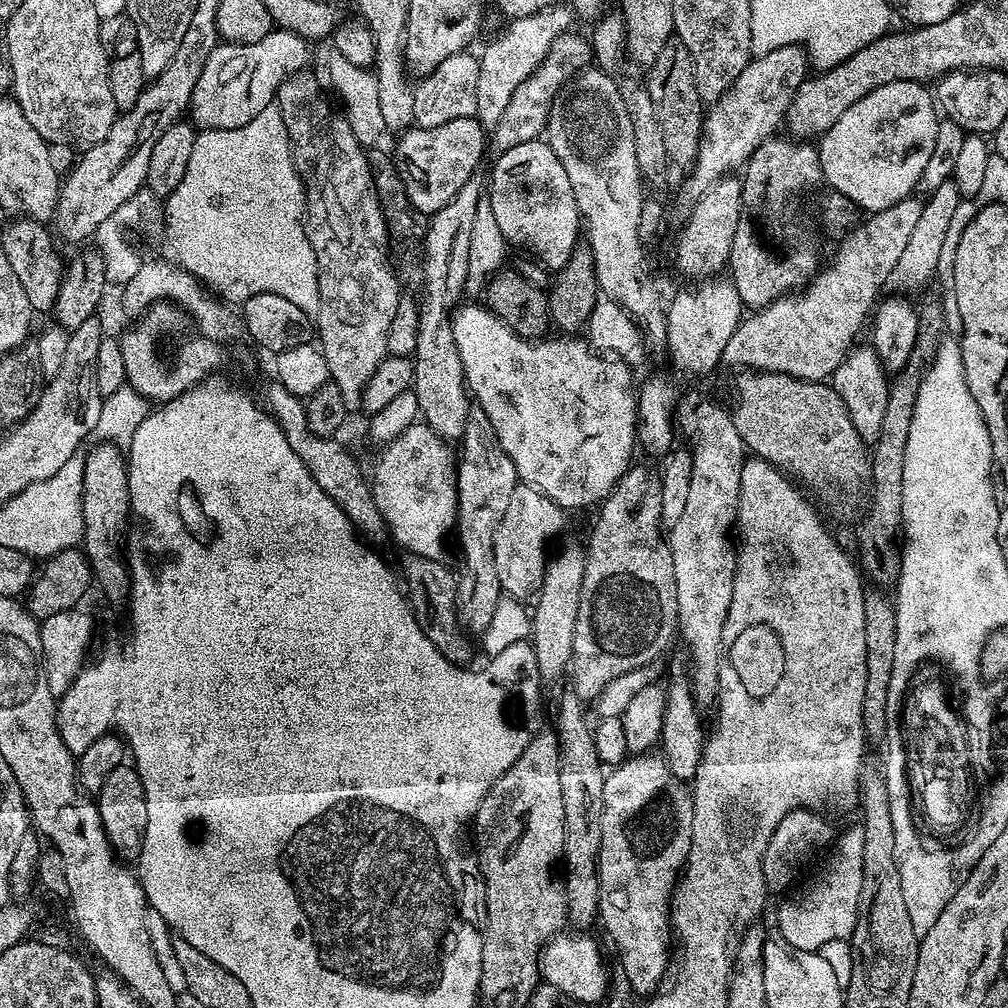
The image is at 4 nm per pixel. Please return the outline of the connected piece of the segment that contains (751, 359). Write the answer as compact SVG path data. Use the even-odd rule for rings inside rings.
M909 198L900 200L894 206L881 212L871 213L865 224L857 223L847 233L849 236L841 242L840 249L837 250L836 257L832 260L832 265L829 268L821 267L808 281L803 291L799 294L783 296L770 306L753 311L741 319L730 342L726 342L723 363L725 365L741 364L738 366L744 370L783 373L799 380L816 383L829 379L837 366L852 351L854 347L852 339L859 334L863 324L865 327L870 313L878 303L878 297L881 295L879 294L880 287L885 287L888 275L892 273L894 266L898 266L898 258L902 258L902 253L906 251L906 245L910 243L910 234L914 234L916 223L921 215L921 201Z

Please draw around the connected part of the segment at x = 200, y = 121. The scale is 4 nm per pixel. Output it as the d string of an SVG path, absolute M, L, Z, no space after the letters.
M274 30L262 38L262 42L253 44L217 43L216 48L206 58L206 66L202 66L202 74L198 74L198 82L194 85L194 94L188 103L190 120L197 129L234 130L238 126L246 126L250 118L258 118L262 110L273 107L278 86L288 75L303 69L308 60L309 41L294 32Z

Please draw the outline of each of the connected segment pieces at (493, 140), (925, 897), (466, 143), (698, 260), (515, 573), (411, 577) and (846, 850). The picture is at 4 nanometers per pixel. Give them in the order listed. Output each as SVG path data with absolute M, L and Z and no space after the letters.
M576 30L564 32L552 43L548 56L538 67L514 90L514 98L510 98L510 106L506 106L505 113L498 120L495 128L490 132L490 148L493 153L499 154L518 146L522 142L541 139L548 127L548 111L560 89L576 75L577 72L589 67L593 59L592 46L587 39L584 40Z
M901 778L900 784L886 784L886 794L888 795L888 801L890 802L890 818L894 822L894 854L896 855L896 861L898 862L898 874L900 876L906 876L906 878L902 878L902 898L906 898L906 910L910 914L910 922L914 922L914 930L918 930L918 936L921 937L926 934L926 930L930 930L930 926L934 926L934 922L938 922L938 914L942 914L942 910L946 906L946 902L950 902L948 892L955 894L956 891L952 888L952 884L960 887L960 879L954 878L954 874L956 874L954 870L956 870L956 868L960 868L960 860L953 858L952 854L946 854L944 850L938 850L937 853L934 853L933 850L923 848L923 844L920 841L920 833L917 831L915 824L910 822L909 816L904 816L905 785L906 778Z
M475 116L456 118L454 121L445 122L442 125L436 125L433 128L422 128L413 126L405 128L399 133L394 149L394 159L396 169L400 173L400 178L405 186L405 192L408 195L408 203L414 207L417 213L431 214L442 210L466 186L466 182L472 176L477 175L480 159L486 152L486 129Z
M726 175L710 186L710 190L706 190L706 194L702 194L691 212L687 213L685 220L688 221L676 240L676 264L686 275L693 276L693 281L711 280L727 269L730 246L734 246L734 234L738 231L742 211L741 187L741 181L735 175Z
M517 483L514 494L510 494L506 515L494 534L494 566L505 597L525 598L539 593L540 583L544 581L544 568L550 559L548 543L563 530L564 516L565 509L543 496L531 484Z
M411 554L405 555L404 560L404 580L402 576L402 584L406 589L408 604L412 607L414 618L418 622L418 626L422 626L422 634L426 634L430 638L430 642L434 642L434 646L444 655L447 660L461 666L469 663L468 659L472 656L472 644L469 633L464 631L464 626L460 622L460 615L456 613L456 590L458 587L458 576L455 571L452 572L444 565L443 559L431 560L430 558L422 558Z
M863 827L848 828L841 836L839 833L835 837L834 847L827 853L828 861L820 877L805 890L804 896L789 895L784 898L789 900L781 902L776 912L776 924L780 927L777 928L778 934L790 942L790 946L807 952L819 952L822 946L844 942L851 937L862 894L863 841Z

